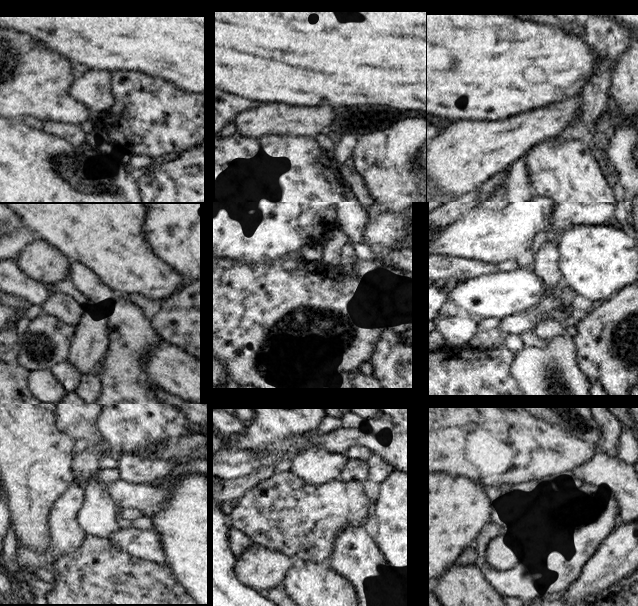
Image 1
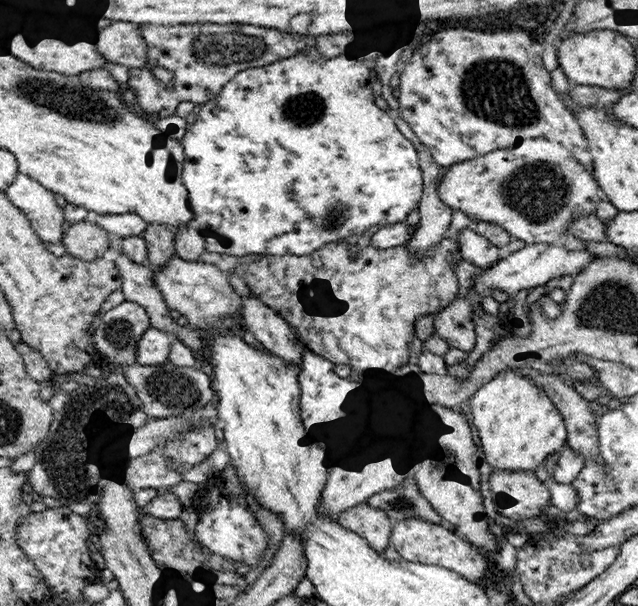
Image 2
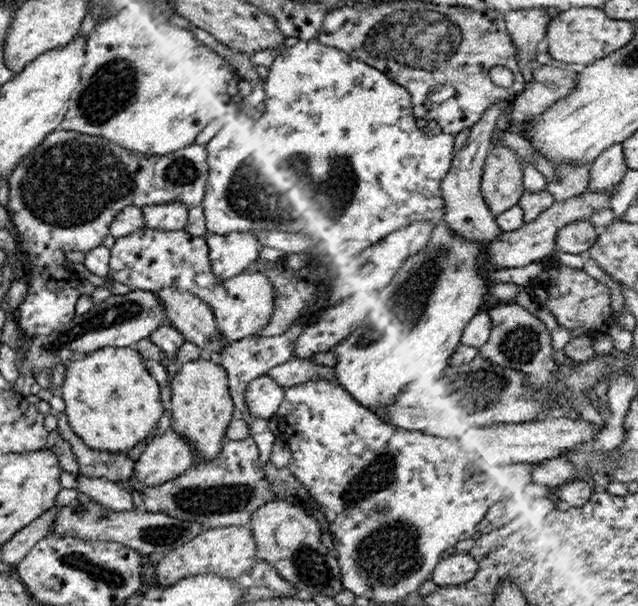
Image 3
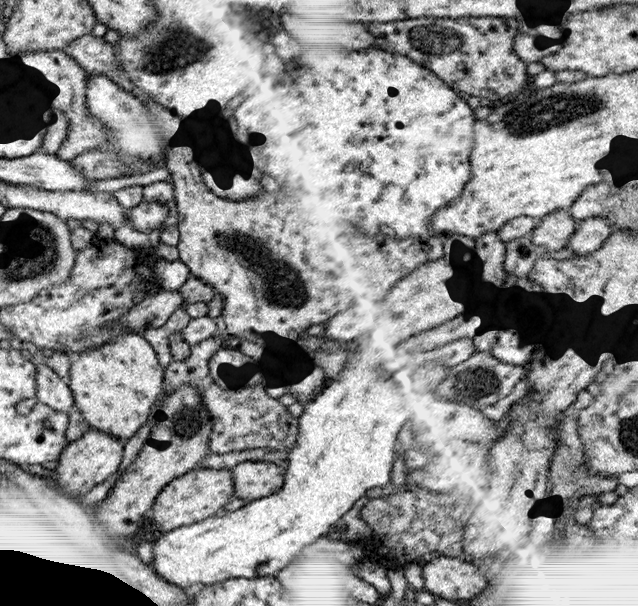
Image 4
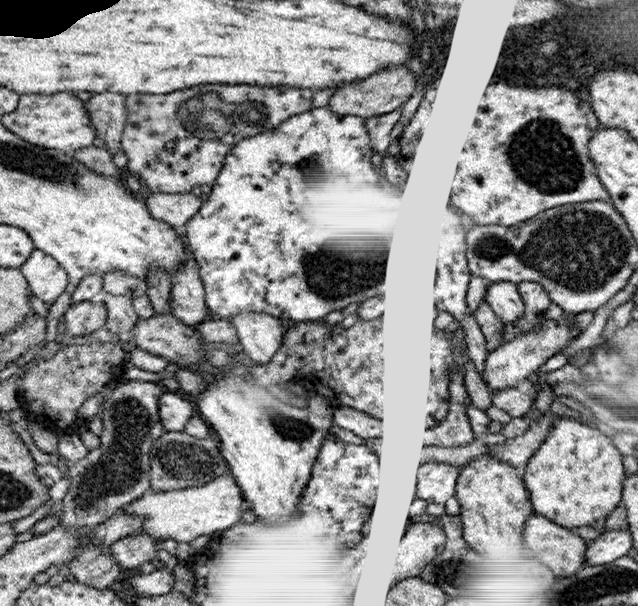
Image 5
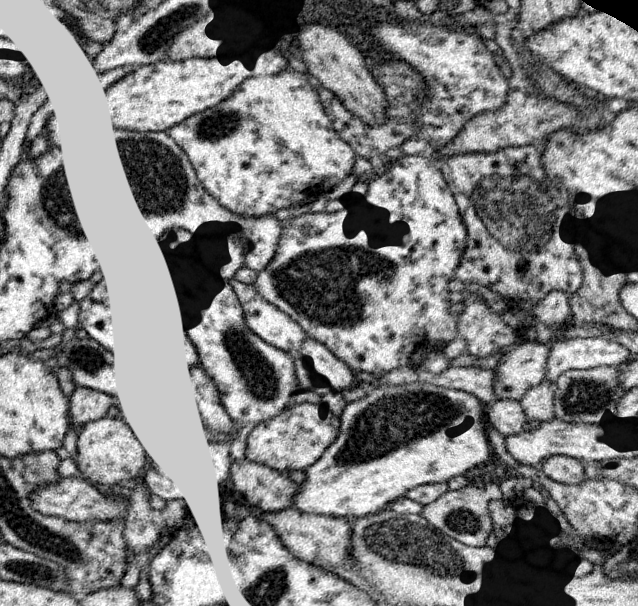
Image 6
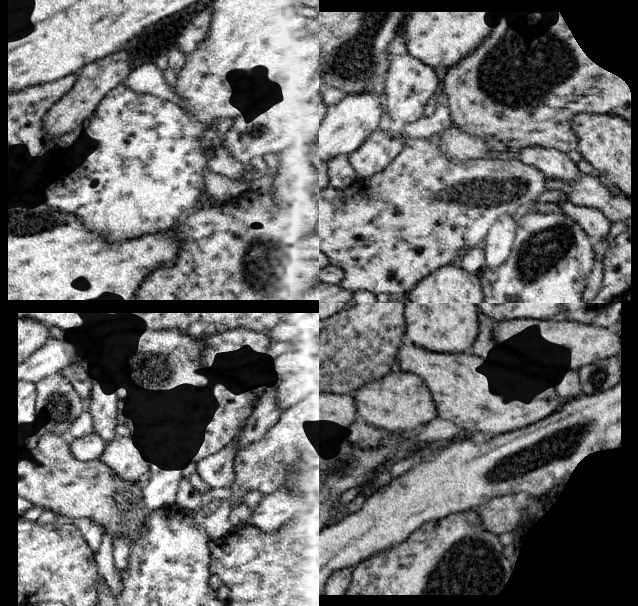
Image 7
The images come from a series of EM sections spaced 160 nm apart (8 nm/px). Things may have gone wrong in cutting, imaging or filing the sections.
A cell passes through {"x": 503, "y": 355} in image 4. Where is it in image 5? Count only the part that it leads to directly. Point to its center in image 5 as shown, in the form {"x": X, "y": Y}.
{"x": 177, "y": 412}

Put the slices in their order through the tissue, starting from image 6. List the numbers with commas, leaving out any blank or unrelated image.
6, 3, 5, 2, 4, 1, 7

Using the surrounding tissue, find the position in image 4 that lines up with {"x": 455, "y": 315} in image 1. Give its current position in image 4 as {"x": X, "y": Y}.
{"x": 132, "y": 209}

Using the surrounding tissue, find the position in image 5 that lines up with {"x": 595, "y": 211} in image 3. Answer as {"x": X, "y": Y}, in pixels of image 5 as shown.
{"x": 56, "y": 302}

